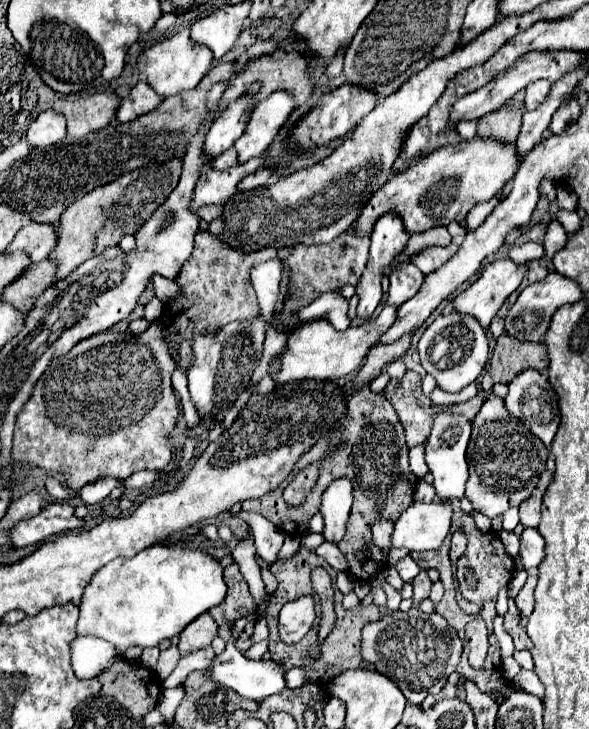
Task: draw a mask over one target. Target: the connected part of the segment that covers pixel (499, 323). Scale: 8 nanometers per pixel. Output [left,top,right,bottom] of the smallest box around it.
[490,302,512,338]

